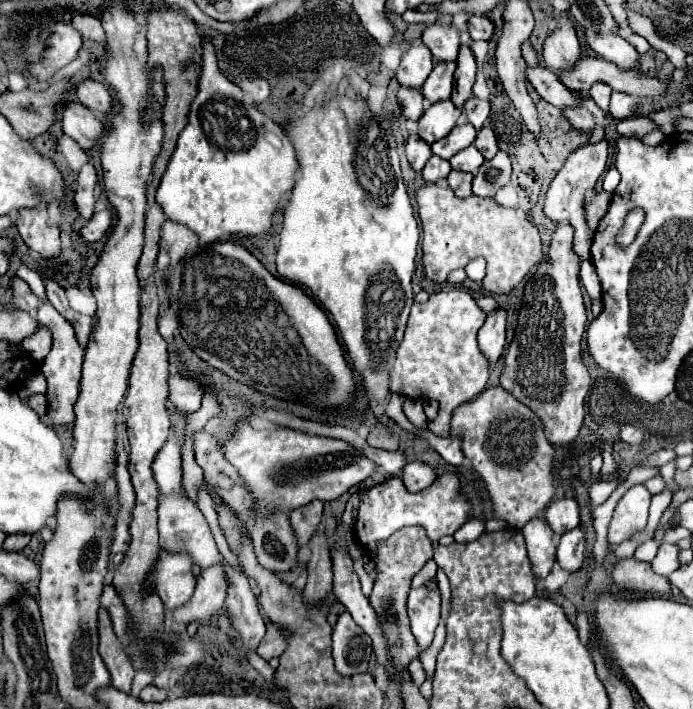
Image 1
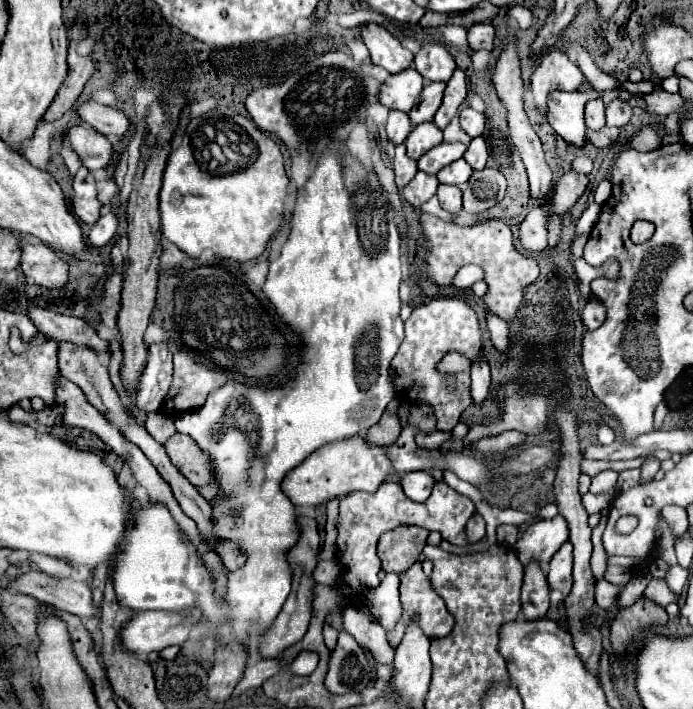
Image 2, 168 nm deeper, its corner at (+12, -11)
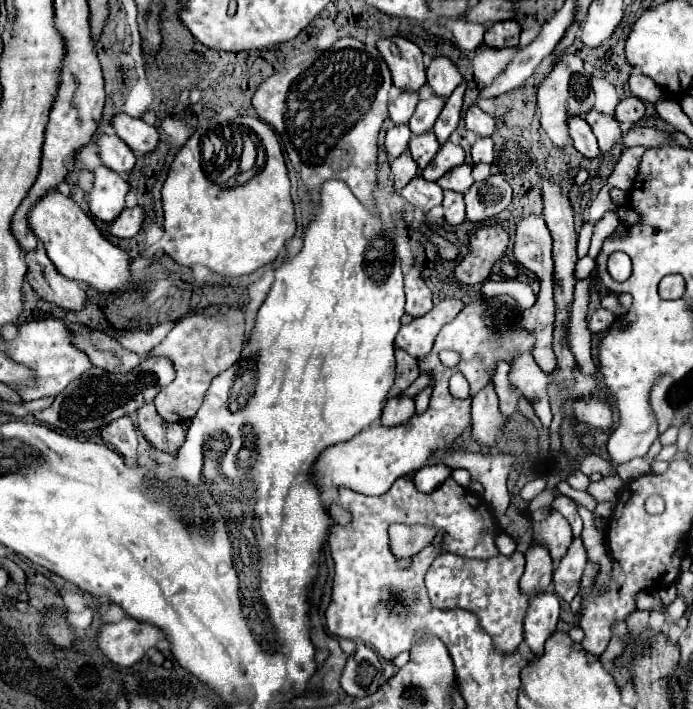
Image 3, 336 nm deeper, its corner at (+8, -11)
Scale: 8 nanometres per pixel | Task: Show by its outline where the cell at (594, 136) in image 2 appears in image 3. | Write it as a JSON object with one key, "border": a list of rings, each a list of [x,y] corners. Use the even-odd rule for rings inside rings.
{"border":[[[632,127],[622,133],[622,145],[624,147],[634,147],[634,145],[644,145],[644,147],[660,147],[668,143],[670,133],[658,131],[652,127]]]}

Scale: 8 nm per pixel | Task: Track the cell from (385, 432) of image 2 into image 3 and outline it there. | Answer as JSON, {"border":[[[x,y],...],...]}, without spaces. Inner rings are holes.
{"border":[[[392,397],[388,399],[388,403],[384,405],[384,415],[382,415],[382,425],[384,427],[398,427],[410,421],[410,417],[414,415],[414,399],[410,397]]]}

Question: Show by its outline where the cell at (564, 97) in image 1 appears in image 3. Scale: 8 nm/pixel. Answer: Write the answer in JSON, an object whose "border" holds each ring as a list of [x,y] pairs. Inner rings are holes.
{"border":[[[570,117],[568,119],[568,127],[570,127],[570,137],[572,137],[574,147],[584,157],[598,157],[600,149],[598,149],[596,137],[594,137],[592,129],[588,127],[588,123],[582,117]]]}

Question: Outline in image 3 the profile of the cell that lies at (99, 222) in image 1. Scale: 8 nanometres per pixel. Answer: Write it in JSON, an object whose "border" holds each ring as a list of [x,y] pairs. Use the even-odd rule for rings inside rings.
{"border":[[[132,207],[132,209],[124,209],[110,225],[108,225],[108,233],[112,237],[134,237],[144,221],[144,209],[142,207]]]}

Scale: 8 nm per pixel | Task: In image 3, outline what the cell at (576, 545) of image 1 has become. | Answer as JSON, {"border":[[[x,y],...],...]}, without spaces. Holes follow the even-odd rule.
{"border":[[[574,539],[568,547],[568,553],[560,559],[554,571],[554,589],[564,601],[572,601],[574,595],[580,591],[580,579],[586,567],[586,549],[582,539]]]}

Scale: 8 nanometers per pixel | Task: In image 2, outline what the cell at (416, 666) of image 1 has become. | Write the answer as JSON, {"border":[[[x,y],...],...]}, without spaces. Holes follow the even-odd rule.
{"border":[[[386,573],[382,585],[364,595],[366,607],[376,617],[376,621],[382,623],[384,629],[392,629],[400,619],[402,605],[398,599],[398,587],[400,587],[400,575]]]}

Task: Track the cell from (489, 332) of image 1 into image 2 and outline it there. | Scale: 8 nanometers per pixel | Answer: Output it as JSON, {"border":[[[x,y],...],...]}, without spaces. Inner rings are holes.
{"border":[[[480,355],[478,361],[472,363],[472,385],[470,385],[470,395],[472,395],[472,403],[480,405],[490,391],[490,367],[486,363],[486,359]]]}

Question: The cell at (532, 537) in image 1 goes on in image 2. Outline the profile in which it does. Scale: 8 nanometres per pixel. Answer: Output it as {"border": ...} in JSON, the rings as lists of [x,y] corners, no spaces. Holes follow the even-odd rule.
{"border":[[[532,563],[524,569],[522,585],[522,613],[526,621],[536,621],[546,615],[550,607],[550,587],[546,575],[538,563]]]}

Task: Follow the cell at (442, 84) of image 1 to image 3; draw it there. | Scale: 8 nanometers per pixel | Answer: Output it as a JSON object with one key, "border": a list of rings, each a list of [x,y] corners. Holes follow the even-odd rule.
{"border":[[[430,95],[428,99],[422,99],[414,111],[414,115],[410,117],[408,121],[408,127],[414,135],[420,135],[420,133],[426,133],[434,127],[442,107],[444,107],[446,99],[444,97],[438,97],[438,95]]]}

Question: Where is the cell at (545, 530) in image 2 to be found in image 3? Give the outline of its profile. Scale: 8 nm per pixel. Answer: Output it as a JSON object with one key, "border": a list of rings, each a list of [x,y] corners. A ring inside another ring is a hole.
{"border":[[[530,543],[530,547],[524,553],[526,557],[526,569],[520,579],[520,587],[524,593],[534,595],[538,591],[544,591],[552,583],[552,557],[548,547],[540,543]]]}

